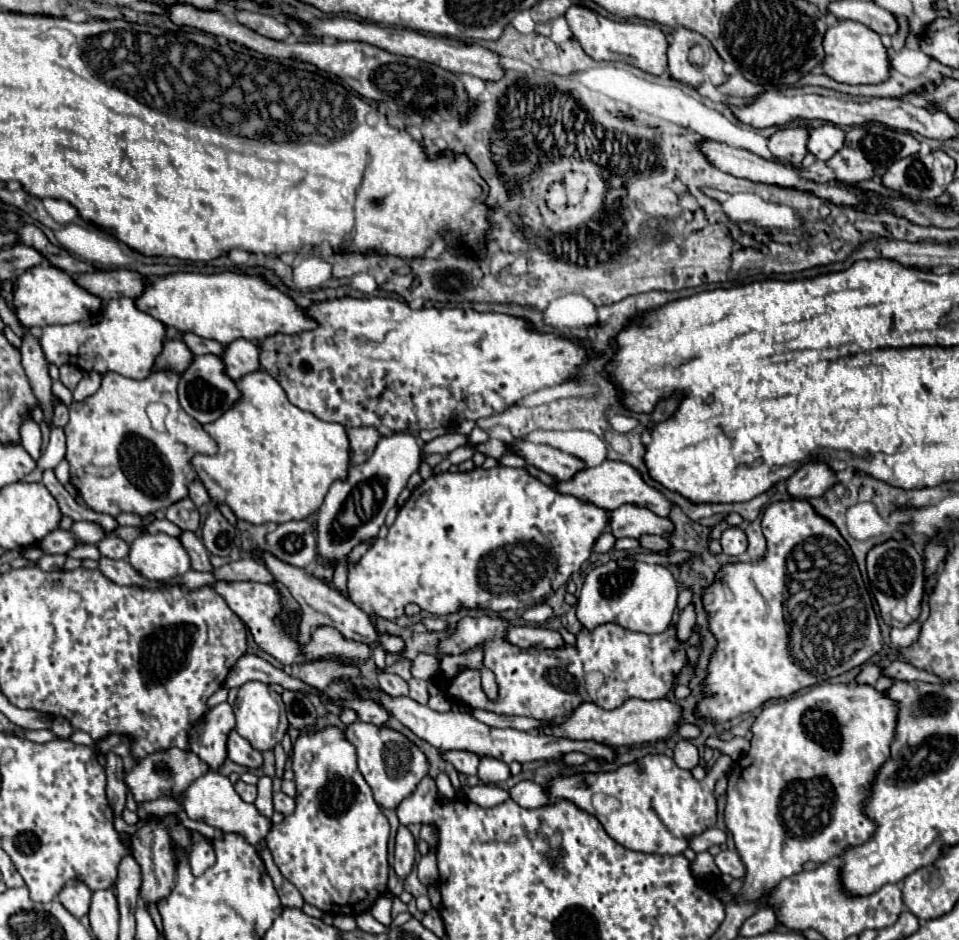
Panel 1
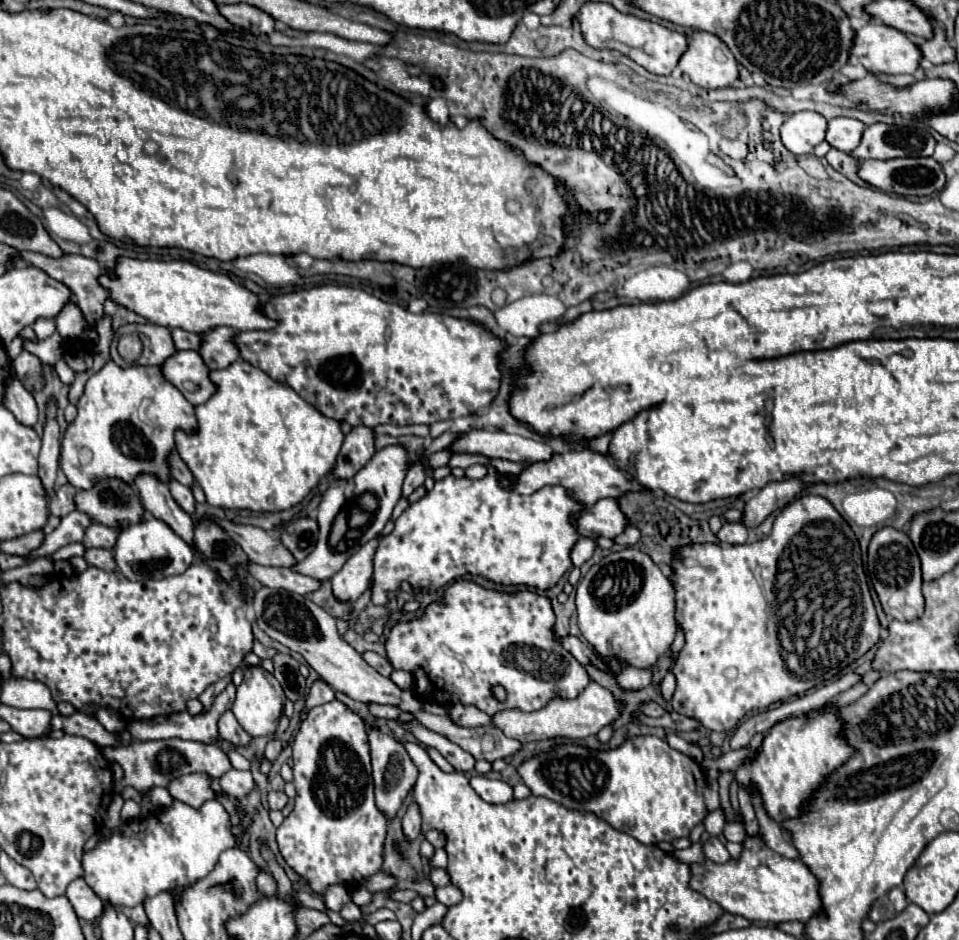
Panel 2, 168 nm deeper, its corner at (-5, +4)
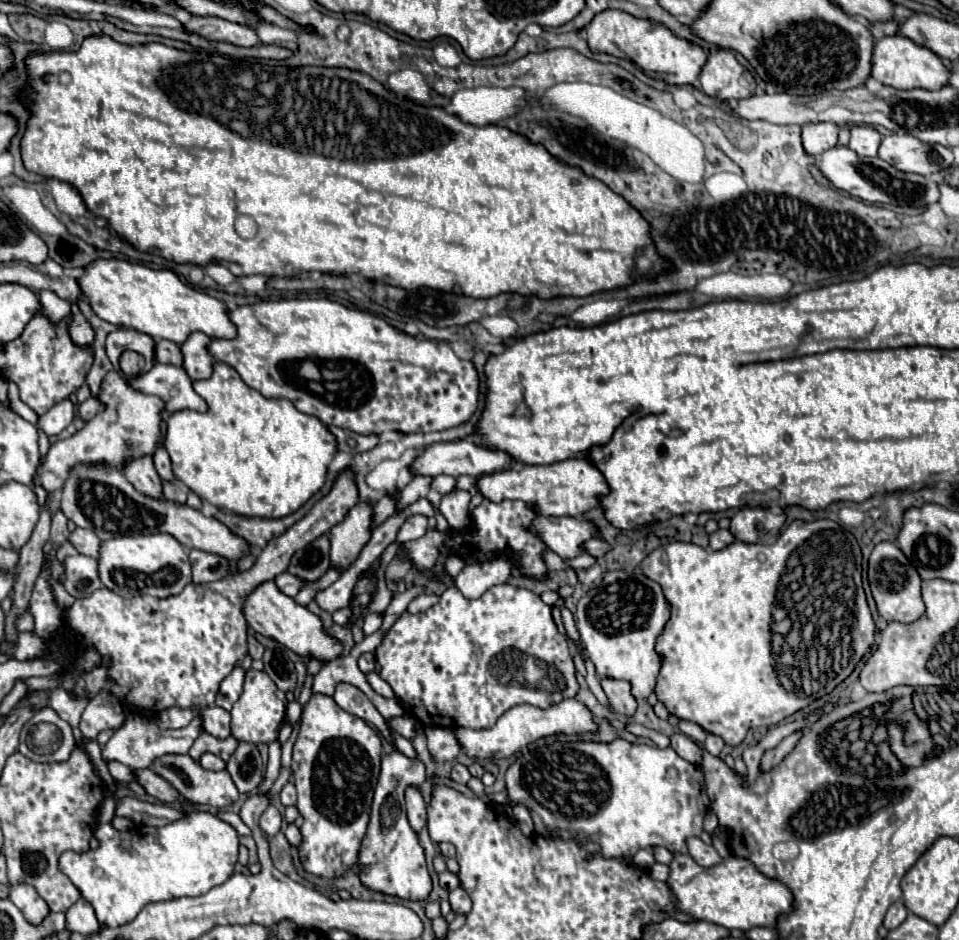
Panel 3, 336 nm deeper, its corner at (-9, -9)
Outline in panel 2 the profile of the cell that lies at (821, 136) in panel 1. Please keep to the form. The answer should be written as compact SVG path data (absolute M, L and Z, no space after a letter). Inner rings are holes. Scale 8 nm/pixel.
M849 117L831 119L825 139L831 143L831 147L851 153L861 143L863 129L865 129L865 125L857 119L849 119Z

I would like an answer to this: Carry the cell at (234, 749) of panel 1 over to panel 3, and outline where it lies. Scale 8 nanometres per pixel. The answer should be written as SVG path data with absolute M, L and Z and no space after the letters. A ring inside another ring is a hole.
M211 706L211 708L203 708L201 712L203 718L203 730L209 732L211 736L225 740L231 736L231 728L229 728L229 712L225 712L219 706Z

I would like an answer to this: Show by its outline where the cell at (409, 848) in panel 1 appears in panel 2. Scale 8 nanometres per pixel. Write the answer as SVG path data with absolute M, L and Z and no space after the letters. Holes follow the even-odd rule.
M409 803L407 813L403 815L403 831L407 839L415 839L421 833L421 813L417 803Z

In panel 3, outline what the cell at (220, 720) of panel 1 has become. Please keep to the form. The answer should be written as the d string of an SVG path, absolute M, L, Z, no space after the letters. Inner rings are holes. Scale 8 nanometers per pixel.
M241 666L233 668L233 672L221 682L221 688L219 688L219 694L217 694L217 706L223 708L223 710L231 710L233 704L239 700L241 692L243 692L243 678L245 678L245 672Z

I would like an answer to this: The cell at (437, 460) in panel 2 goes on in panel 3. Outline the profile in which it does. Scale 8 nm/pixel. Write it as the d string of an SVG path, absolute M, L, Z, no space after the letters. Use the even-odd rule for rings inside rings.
M415 476L415 478L403 488L403 494L401 494L399 502L397 502L397 510L409 506L409 504L415 502L417 498L429 496L429 492L431 492L431 482L433 482L431 476Z

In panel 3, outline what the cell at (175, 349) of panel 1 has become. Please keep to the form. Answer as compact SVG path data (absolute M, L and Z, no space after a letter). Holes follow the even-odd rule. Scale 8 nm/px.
M119 328L107 336L105 346L107 346L107 356L109 356L109 360L117 372L121 372L117 362L119 362L119 356L123 350L135 350L135 352L143 354L145 356L145 370L153 368L153 364L155 364L155 360L153 360L153 338L143 334L143 332L137 332L131 328Z

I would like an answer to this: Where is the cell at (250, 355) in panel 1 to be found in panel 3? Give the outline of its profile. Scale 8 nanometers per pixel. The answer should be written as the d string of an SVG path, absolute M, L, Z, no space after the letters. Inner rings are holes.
M195 332L187 338L185 344L181 344L185 356L185 370L193 380L207 380L213 374L215 358L209 356L209 340L211 338L203 332Z

